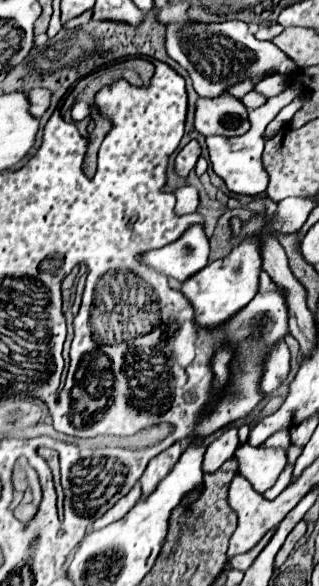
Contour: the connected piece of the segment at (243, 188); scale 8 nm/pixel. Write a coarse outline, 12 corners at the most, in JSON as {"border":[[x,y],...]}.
{"border":[[301,84],[249,110],[251,130],[237,138],[209,136],[217,176],[235,194],[267,188],[263,132]]}

